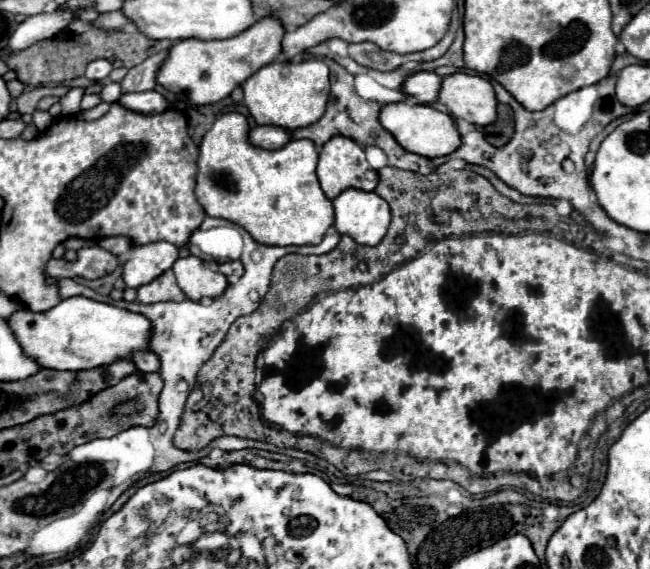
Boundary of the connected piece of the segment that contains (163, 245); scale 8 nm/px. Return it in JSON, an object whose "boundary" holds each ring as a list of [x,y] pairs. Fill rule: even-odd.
{"boundary":[[[158,241],[134,247],[134,255],[124,263],[126,287],[142,287],[162,275],[178,259],[178,249],[172,243]]]}

